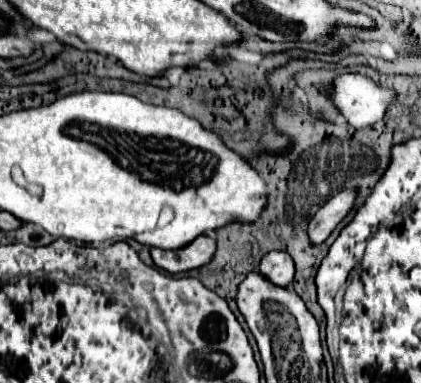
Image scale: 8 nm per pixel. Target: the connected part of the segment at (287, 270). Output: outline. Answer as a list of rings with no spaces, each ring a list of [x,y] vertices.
[[[274,251],[274,253],[264,255],[258,265],[258,271],[262,273],[264,279],[268,279],[270,283],[274,283],[278,287],[288,287],[294,281],[292,257],[282,251]]]

